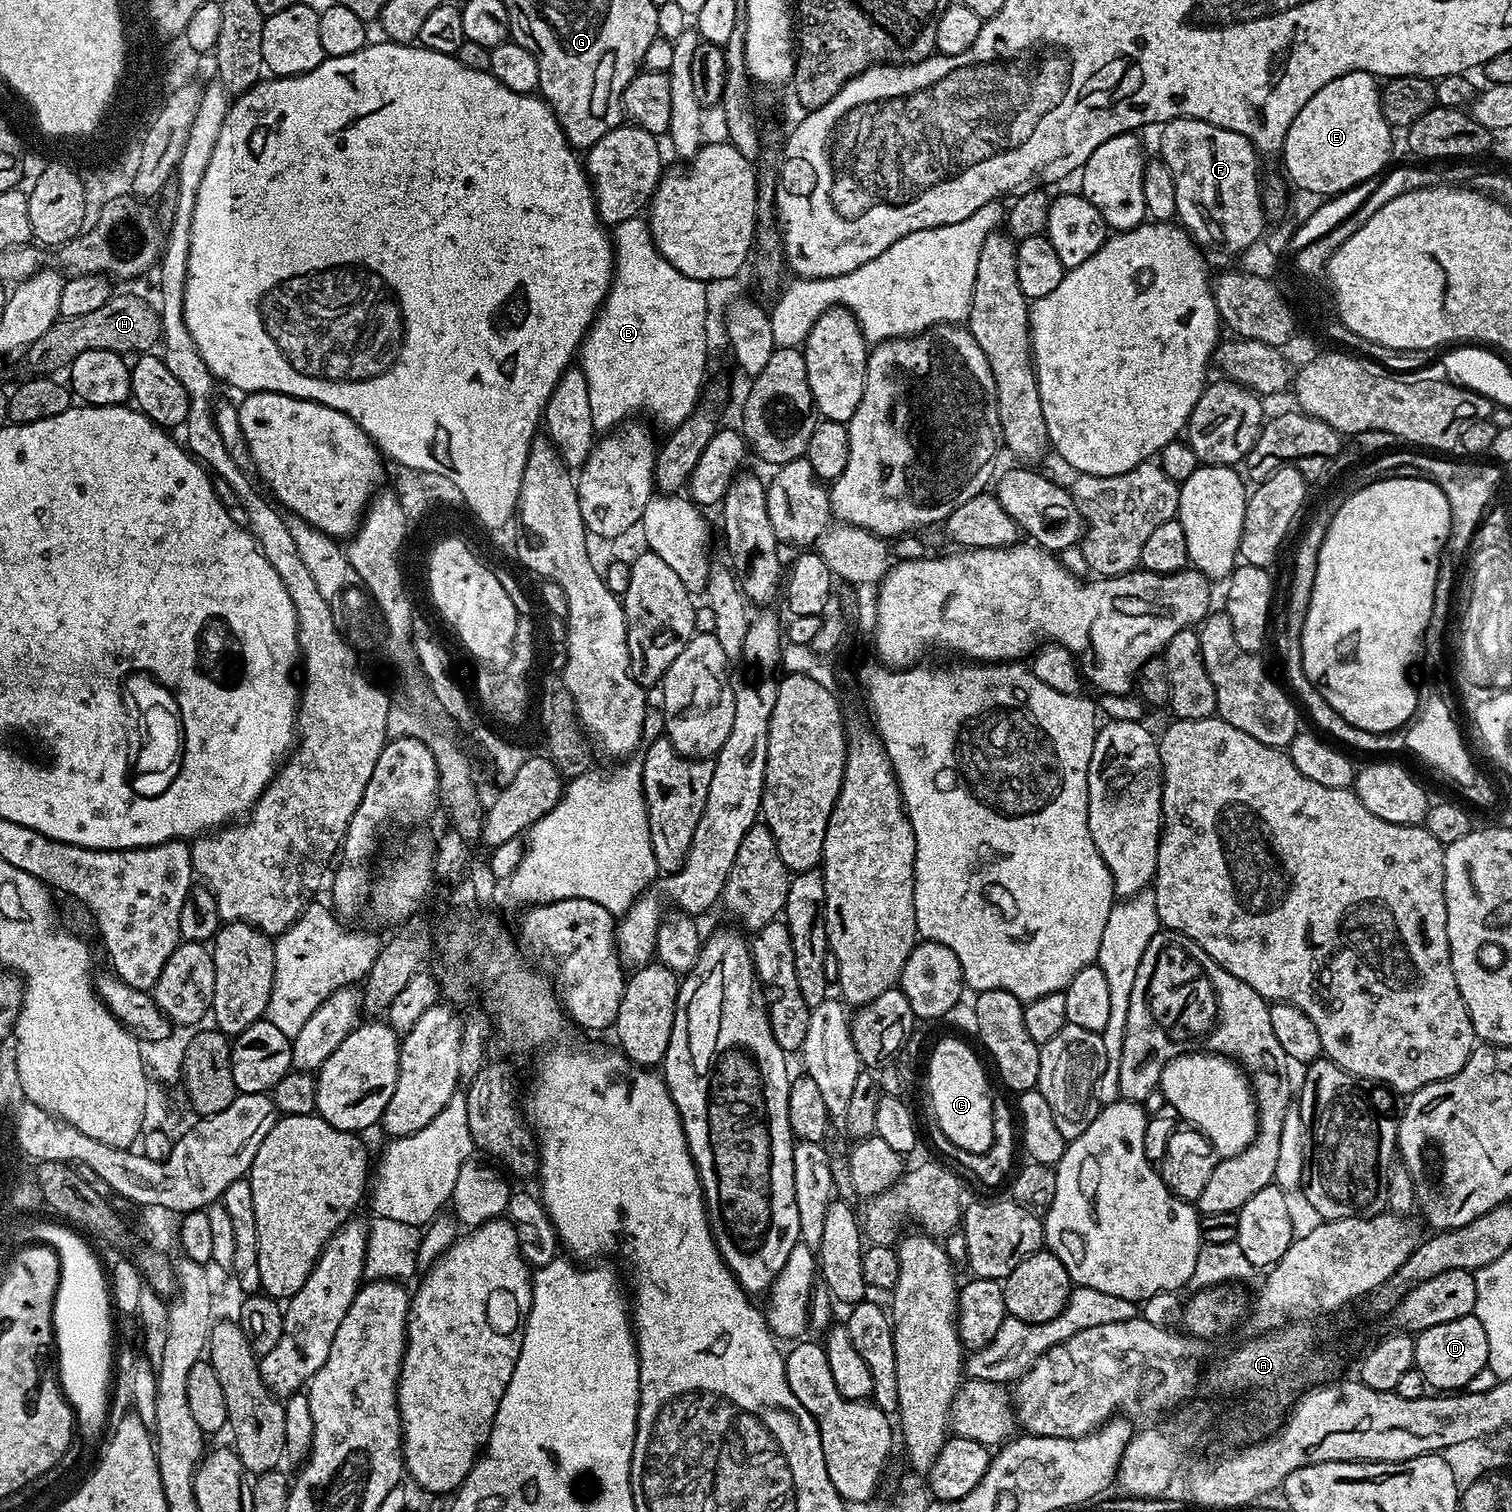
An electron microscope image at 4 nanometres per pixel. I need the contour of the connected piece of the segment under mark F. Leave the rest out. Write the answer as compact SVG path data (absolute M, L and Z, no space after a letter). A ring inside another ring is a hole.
M1194 118L1170 120L1159 132L1158 156L1174 178L1176 216L1192 239L1205 249L1221 248L1224 252L1244 252L1256 239L1259 241L1266 232L1266 213L1262 199L1262 183L1260 184L1260 176L1256 173L1258 153L1254 145L1240 132Z

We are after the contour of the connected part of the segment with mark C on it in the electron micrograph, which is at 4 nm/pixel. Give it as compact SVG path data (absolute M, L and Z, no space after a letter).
M944 1036L933 1046L928 1056L928 1100L932 1103L935 1127L946 1134L954 1146L970 1154L990 1150L994 1142L994 1095L983 1062L966 1041L956 1036Z

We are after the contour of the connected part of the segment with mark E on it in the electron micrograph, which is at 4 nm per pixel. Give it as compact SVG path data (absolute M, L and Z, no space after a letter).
M1368 72L1342 74L1326 82L1326 86L1322 86L1322 90L1318 90L1318 94L1314 94L1314 98L1310 98L1302 110L1298 110L1294 122L1290 122L1290 130L1286 130L1282 157L1284 156L1284 168L1288 171L1287 179L1292 179L1302 191L1313 192L1317 198L1329 198L1348 191L1367 179L1379 177L1389 167L1394 135L1392 125L1384 121L1380 90L1377 77Z

